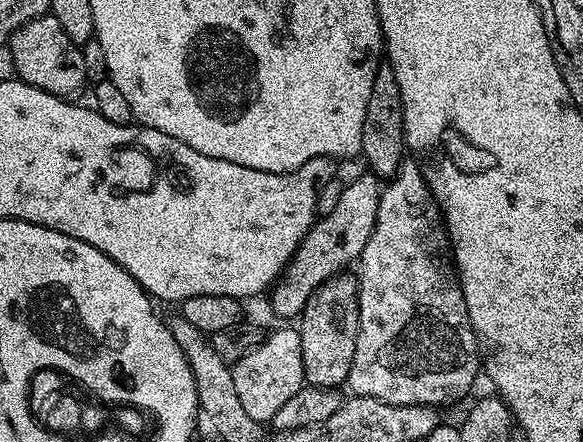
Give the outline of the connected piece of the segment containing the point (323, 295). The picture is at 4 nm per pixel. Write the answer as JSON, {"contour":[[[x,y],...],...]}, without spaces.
{"contour":[[[340,273],[326,279],[309,297],[303,314],[298,316],[301,337],[301,361],[304,384],[312,387],[339,389],[353,369],[353,353],[357,350],[359,332],[359,281],[354,274]]]}

